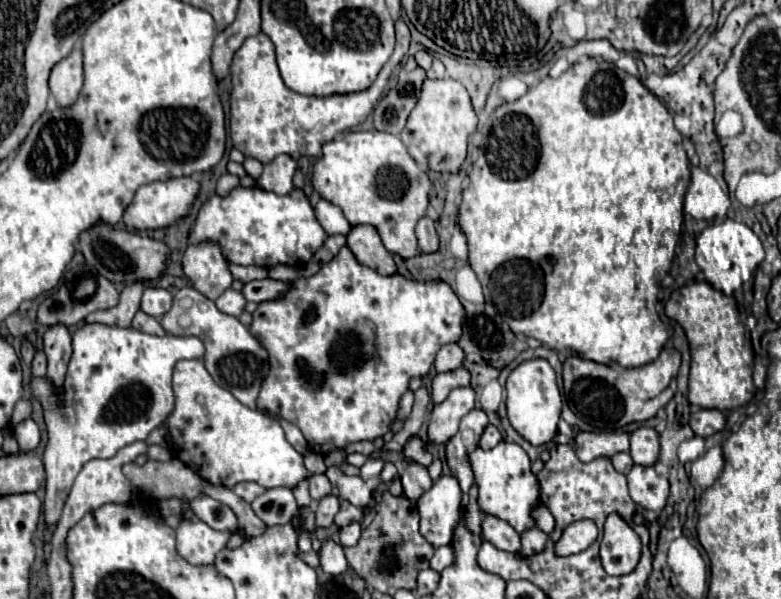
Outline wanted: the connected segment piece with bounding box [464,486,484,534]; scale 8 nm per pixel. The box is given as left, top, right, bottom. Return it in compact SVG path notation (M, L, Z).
M472 486L470 490L470 502L468 502L468 508L466 508L466 514L464 514L464 524L470 532L474 534L480 534L480 524L482 524L482 510L478 508L478 502L476 502L476 496L478 496L478 488Z

